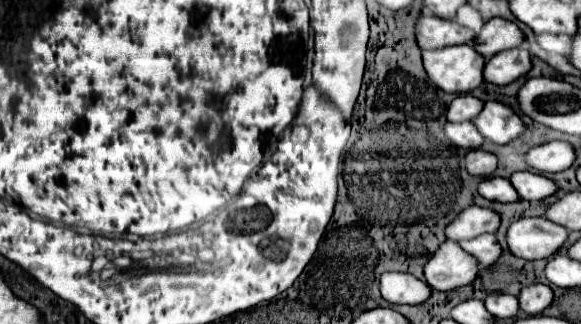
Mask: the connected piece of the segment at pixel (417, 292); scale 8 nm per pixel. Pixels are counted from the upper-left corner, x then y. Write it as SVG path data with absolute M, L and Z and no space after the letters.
M382 273L380 291L388 303L420 305L430 297L432 287L410 273Z

